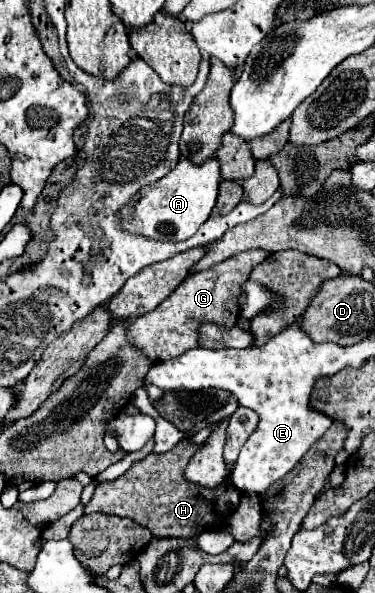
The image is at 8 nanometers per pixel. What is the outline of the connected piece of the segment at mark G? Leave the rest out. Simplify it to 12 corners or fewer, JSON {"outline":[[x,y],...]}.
{"outline":[[266,251],[188,275],[126,329],[156,363],[198,347],[200,325],[232,329],[236,295]]}

